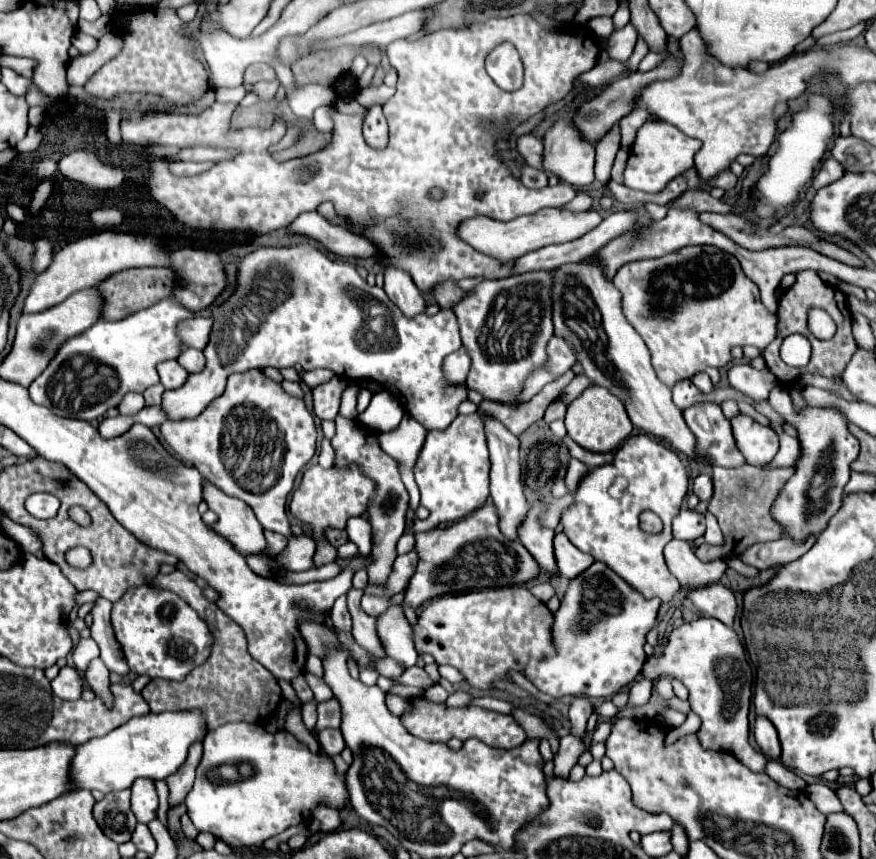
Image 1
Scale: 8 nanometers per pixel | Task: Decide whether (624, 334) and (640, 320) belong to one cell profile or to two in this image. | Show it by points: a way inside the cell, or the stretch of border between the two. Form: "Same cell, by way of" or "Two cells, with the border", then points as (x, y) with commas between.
Two cells, with the border (612, 281), (615, 288), (621, 293), (622, 313), (625, 315), (626, 321), (633, 326), (649, 349), (651, 364), (655, 369), (657, 378), (672, 389)

